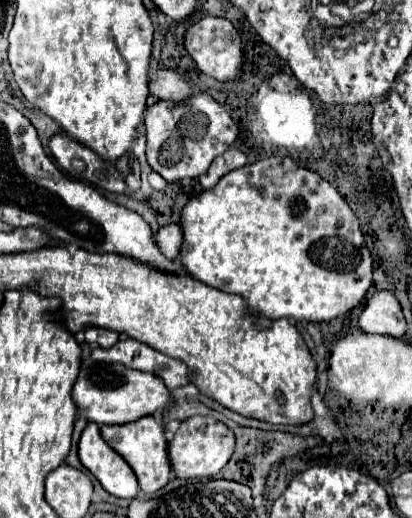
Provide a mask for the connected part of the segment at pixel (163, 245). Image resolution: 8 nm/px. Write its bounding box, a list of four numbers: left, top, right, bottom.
[156,224,182,260]

